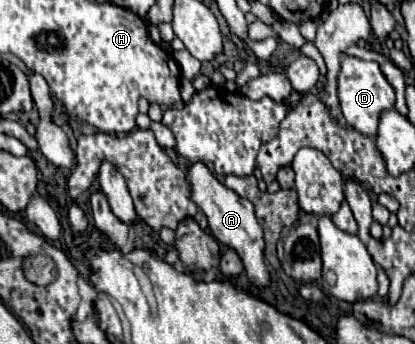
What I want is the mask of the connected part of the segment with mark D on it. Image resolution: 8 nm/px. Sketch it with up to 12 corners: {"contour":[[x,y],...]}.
{"contour":[[343,56],[339,104],[361,134],[375,136],[395,92],[379,64]]}

